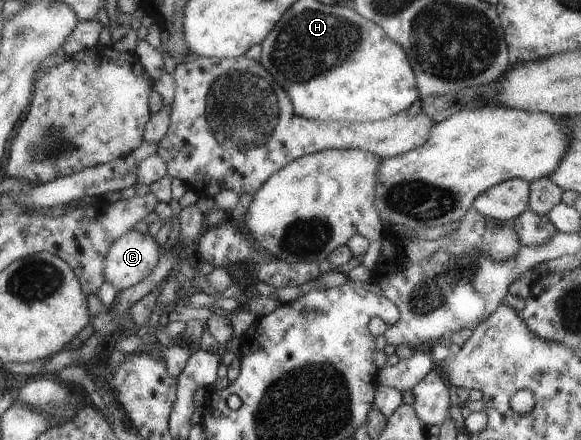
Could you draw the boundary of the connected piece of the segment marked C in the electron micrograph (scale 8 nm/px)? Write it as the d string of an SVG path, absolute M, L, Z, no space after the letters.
M138 231L121 234L104 254L104 280L118 291L142 282L158 264L158 246L152 236Z

